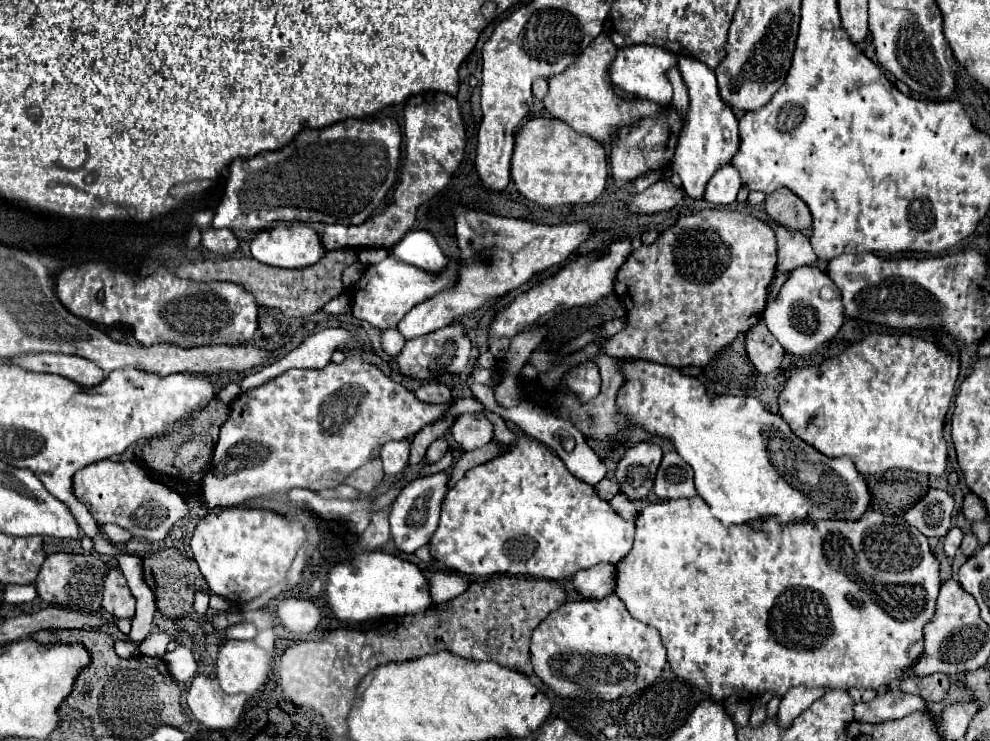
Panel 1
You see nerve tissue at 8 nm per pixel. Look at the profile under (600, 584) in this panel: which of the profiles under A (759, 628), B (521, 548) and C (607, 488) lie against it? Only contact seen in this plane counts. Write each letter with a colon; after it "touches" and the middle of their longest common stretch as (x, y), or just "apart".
A: touches (616, 577)
B: touches (593, 566)
C: apart

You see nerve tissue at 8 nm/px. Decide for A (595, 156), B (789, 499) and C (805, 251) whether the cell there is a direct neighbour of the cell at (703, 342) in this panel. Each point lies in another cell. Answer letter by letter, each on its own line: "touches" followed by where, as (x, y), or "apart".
A: apart
B: touches (657, 362)
C: touches (776, 244)

